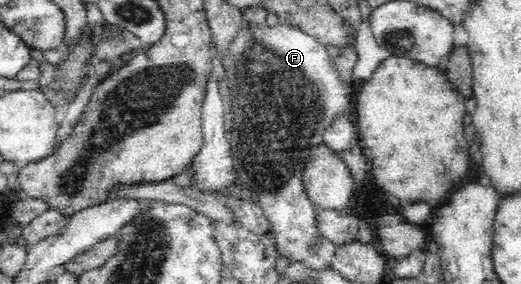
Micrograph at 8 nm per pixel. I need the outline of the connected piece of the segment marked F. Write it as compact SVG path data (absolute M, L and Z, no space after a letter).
M244 17L239 21L239 28L235 31L233 38L225 45L225 52L221 56L223 67L225 68L225 84L232 89L234 97L232 97L232 107L234 107L234 133L232 133L231 157L235 167L235 172L238 179L242 182L242 186L250 187L252 192L252 199L261 207L267 219L272 223L272 235L278 245L278 255L287 257L290 262L294 260L304 260L308 266L312 268L323 268L325 265L330 266L331 257L334 250L337 248L331 241L324 239L316 227L316 212L312 200L308 198L308 192L304 188L304 180L302 180L305 161L308 159L311 150L323 143L323 133L325 129L331 124L332 119L338 113L346 113L350 107L350 95L353 93L351 85L346 81L341 81L338 71L336 71L332 58L326 50L326 45L318 42L314 36L304 32L298 26L290 25L286 22L273 20L272 18L265 19L264 22L258 24L250 24L250 20L244 20Z

